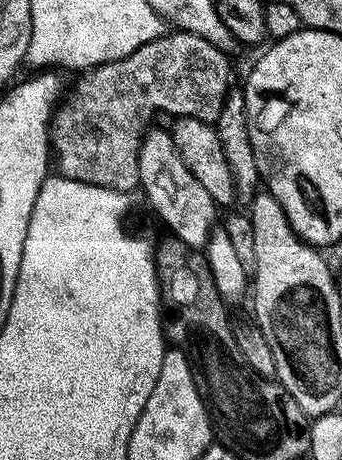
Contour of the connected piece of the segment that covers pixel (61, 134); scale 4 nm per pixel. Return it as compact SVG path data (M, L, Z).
M166 32L161 37L156 38L153 42L148 42L143 48L139 48L131 56L127 56L118 62L108 62L105 66L96 67L88 72L82 73L81 78L73 86L73 91L64 95L63 101L56 107L53 116L53 125L51 127L51 150L55 155L55 166L57 166L64 177L70 178L73 182L82 182L88 186L98 186L104 190L113 190L116 194L134 193L141 184L141 144L143 135L150 129L152 120L156 114L170 114L170 119L194 118L195 120L203 120L210 124L216 124L223 116L223 110L229 100L229 95L234 93L233 86L233 66L229 63L230 55L214 44L208 43L207 40L201 39L199 36L182 33L182 32Z

